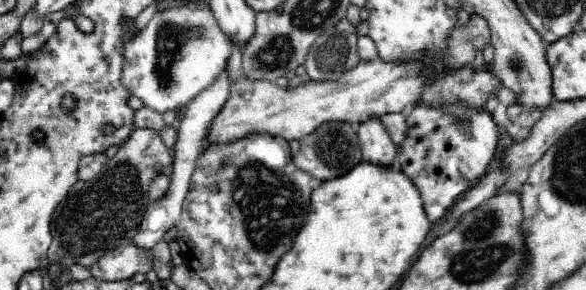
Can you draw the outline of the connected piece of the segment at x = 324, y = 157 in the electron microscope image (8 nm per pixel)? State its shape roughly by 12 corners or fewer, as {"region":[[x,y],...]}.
{"region":[[323,123],[291,160],[319,182],[363,160],[356,125]]}

